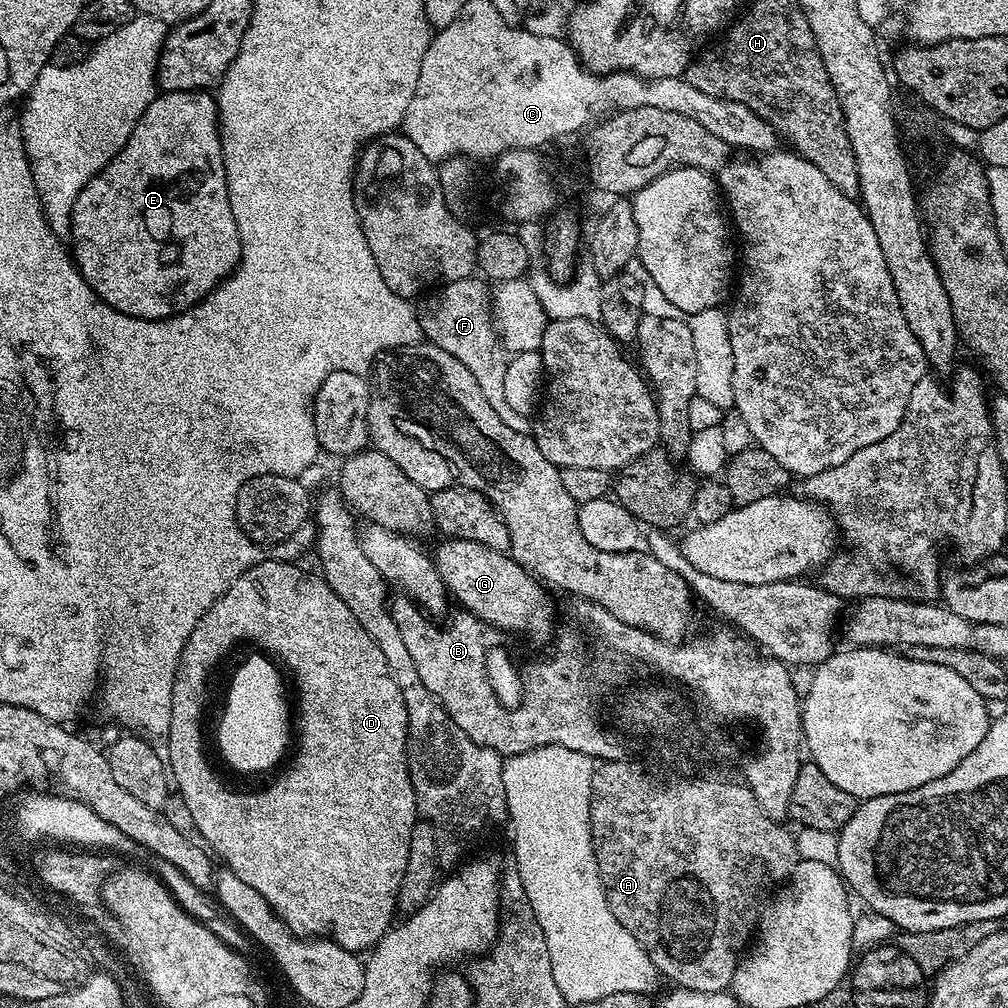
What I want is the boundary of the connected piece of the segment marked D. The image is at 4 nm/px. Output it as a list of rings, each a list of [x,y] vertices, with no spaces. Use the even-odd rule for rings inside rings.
[[[261,559],[261,560],[260,560],[260,561],[259,561],[259,562],[257,562],[257,564],[255,564],[255,566],[254,566],[254,567],[253,567],[253,568],[247,568],[247,570],[246,570],[246,571],[245,571],[245,574],[244,574],[244,575],[243,575],[243,577],[242,577],[242,578],[240,578],[240,579],[239,579],[239,584],[237,584],[237,585],[235,585],[235,586],[231,586],[231,588],[229,588],[229,589],[227,589],[227,590],[226,590],[226,594],[222,594],[222,598],[221,598],[221,599],[220,599],[220,600],[219,600],[219,601],[218,601],[218,602],[214,602],[214,606],[210,606],[210,610],[206,610],[206,614],[202,614],[202,618],[201,618],[201,619],[200,619],[200,621],[199,621],[199,622],[198,622],[198,626],[194,626],[194,630],[193,630],[193,631],[192,631],[192,633],[191,633],[191,634],[190,634],[190,638],[189,638],[189,639],[188,639],[188,641],[187,641],[187,642],[186,642],[186,646],[185,646],[185,647],[184,647],[184,649],[183,649],[183,650],[182,650],[182,654],[181,654],[181,655],[180,655],[180,664],[179,664],[179,665],[178,665],[178,667],[177,667],[177,668],[176,668],[176,681],[175,681],[175,682],[174,682],[174,690],[173,690],[173,691],[172,691],[172,709],[171,709],[171,710],[170,710],[170,730],[169,730],[169,731],[168,731],[168,734],[167,734],[167,737],[166,737],[166,743],[168,743],[168,752],[167,752],[167,751],[166,751],[166,763],[167,763],[167,766],[168,766],[168,770],[169,770],[169,773],[170,773],[170,780],[171,780],[171,783],[172,783],[172,784],[173,784],[173,785],[174,785],[174,788],[175,788],[175,791],[176,791],[176,792],[177,792],[177,793],[178,793],[178,794],[179,794],[179,795],[180,795],[180,797],[181,797],[181,798],[182,798],[182,802],[186,802],[186,806],[187,806],[187,808],[188,808],[188,809],[189,809],[189,810],[190,810],[190,818],[194,818],[194,826],[198,826],[198,830],[199,830],[199,831],[200,831],[200,833],[201,833],[201,834],[202,834],[202,838],[206,838],[206,842],[207,842],[207,843],[208,843],[208,848],[209,848],[209,849],[211,849],[211,851],[212,851],[212,852],[213,852],[213,853],[215,853],[215,855],[216,855],[216,856],[217,856],[217,857],[219,857],[219,856],[218,856],[218,855],[220,855],[220,856],[221,856],[221,858],[222,858],[222,859],[224,859],[224,861],[222,861],[222,864],[223,864],[223,867],[225,867],[225,868],[229,868],[229,870],[231,870],[231,871],[232,871],[232,872],[233,872],[233,873],[234,873],[234,874],[238,874],[238,878],[242,878],[242,882],[246,882],[246,886],[250,886],[250,887],[251,887],[251,888],[252,888],[252,889],[253,889],[253,890],[254,890],[254,891],[256,891],[256,892],[257,892],[257,893],[258,893],[258,894],[262,894],[262,898],[266,898],[266,902],[267,902],[267,903],[268,903],[268,905],[270,905],[270,906],[271,906],[271,907],[272,907],[272,909],[274,909],[274,910],[275,910],[275,912],[276,912],[276,914],[277,914],[277,916],[279,916],[279,917],[280,917],[280,920],[281,920],[281,921],[282,921],[282,922],[283,922],[283,923],[284,923],[284,924],[287,924],[287,925],[288,925],[288,929],[290,929],[290,931],[292,931],[292,932],[294,932],[294,933],[296,933],[296,935],[298,935],[298,936],[303,936],[303,937],[305,937],[305,938],[323,938],[323,939],[325,939],[325,940],[332,940],[332,941],[334,941],[334,943],[335,943],[335,944],[337,944],[337,945],[338,945],[338,946],[342,946],[342,947],[343,947],[343,948],[345,948],[345,949],[346,949],[346,950],[347,950],[347,951],[348,951],[348,952],[355,952],[355,953],[357,953],[357,954],[364,954],[364,953],[367,953],[367,952],[368,952],[368,951],[369,951],[369,950],[371,950],[371,949],[372,949],[372,948],[373,948],[373,946],[374,946],[374,945],[376,945],[376,943],[378,943],[378,942],[379,942],[379,941],[380,941],[380,940],[381,940],[381,938],[382,938],[382,937],[384,937],[384,936],[385,936],[385,934],[387,934],[387,933],[388,933],[388,929],[389,929],[389,928],[391,928],[391,927],[393,927],[393,924],[394,924],[394,919],[393,919],[393,920],[392,920],[392,912],[393,912],[393,913],[395,913],[395,912],[396,912],[396,911],[397,911],[397,907],[396,907],[396,899],[397,899],[397,898],[398,898],[398,886],[399,886],[399,885],[400,885],[400,883],[401,883],[401,882],[402,882],[402,874],[406,874],[406,858],[407,858],[407,857],[408,857],[408,855],[409,855],[409,854],[410,854],[410,834],[411,834],[411,833],[412,833],[412,831],[413,831],[413,830],[414,830],[414,826],[415,826],[415,825],[416,825],[416,823],[417,823],[417,822],[418,822],[418,813],[417,813],[417,810],[416,810],[416,799],[415,799],[415,798],[414,798],[414,786],[413,786],[413,785],[412,785],[412,782],[411,782],[411,780],[410,780],[410,774],[409,774],[409,773],[408,773],[408,719],[407,719],[407,718],[406,718],[406,702],[402,702],[402,690],[398,690],[398,682],[394,682],[394,678],[393,678],[393,677],[392,677],[392,675],[391,675],[391,674],[390,674],[390,666],[386,666],[386,658],[385,658],[385,657],[384,657],[384,655],[382,655],[382,650],[378,650],[378,642],[374,642],[374,638],[370,638],[370,634],[366,634],[366,630],[362,630],[362,622],[358,622],[358,618],[354,618],[354,614],[353,614],[353,613],[352,613],[352,611],[351,611],[351,610],[350,610],[350,606],[346,606],[346,602],[342,602],[342,598],[338,598],[338,594],[334,594],[334,590],[333,590],[333,589],[332,589],[332,587],[330,587],[330,585],[329,585],[329,584],[327,584],[327,582],[326,582],[326,581],[325,581],[325,580],[323,580],[323,579],[322,579],[322,578],[321,578],[321,577],[320,577],[320,576],[319,576],[319,575],[316,575],[316,576],[311,576],[311,574],[310,574],[310,573],[308,573],[308,572],[307,572],[307,570],[306,570],[306,569],[304,569],[304,568],[299,568],[299,566],[298,566],[298,565],[296,565],[296,564],[287,564],[287,562],[286,562],[286,561],[284,561],[284,560],[264,560],[264,559]],[[243,640],[245,640],[245,642],[246,642],[246,643],[248,643],[248,644],[257,644],[257,646],[255,646],[255,647],[256,647],[256,648],[257,648],[257,649],[259,649],[259,651],[260,651],[260,652],[261,652],[261,653],[264,653],[264,654],[271,654],[271,655],[272,655],[272,656],[273,656],[273,657],[275,657],[275,659],[276,659],[276,660],[277,660],[277,661],[279,661],[279,663],[280,663],[280,664],[281,664],[281,665],[283,665],[283,667],[284,667],[284,668],[285,668],[285,666],[286,666],[286,667],[288,667],[288,668],[289,668],[289,670],[290,670],[290,671],[292,671],[292,672],[296,672],[296,671],[298,671],[298,670],[299,670],[299,668],[300,668],[300,656],[299,656],[299,654],[298,654],[298,653],[296,653],[296,651],[298,651],[298,650],[299,650],[299,648],[300,648],[300,647],[302,647],[302,646],[303,646],[303,644],[304,644],[304,648],[305,648],[305,652],[304,652],[304,656],[305,656],[305,658],[306,658],[306,659],[308,659],[308,668],[309,668],[309,670],[310,670],[310,671],[312,671],[312,672],[308,672],[308,673],[306,673],[306,674],[305,674],[305,676],[304,676],[304,684],[305,684],[305,688],[304,688],[304,689],[302,689],[302,690],[301,690],[301,692],[300,692],[300,737],[298,737],[298,735],[297,735],[297,736],[296,736],[296,737],[295,737],[295,740],[294,740],[294,751],[293,751],[293,752],[292,752],[292,753],[291,753],[291,756],[290,756],[290,760],[291,760],[291,758],[292,758],[292,765],[290,765],[290,766],[289,766],[289,768],[288,768],[288,769],[286,769],[286,770],[285,770],[285,772],[284,772],[284,773],[282,773],[282,774],[281,774],[281,776],[280,776],[280,777],[278,777],[278,778],[277,778],[277,780],[276,780],[276,781],[274,781],[274,782],[273,782],[273,784],[268,784],[268,785],[266,785],[266,786],[265,786],[265,788],[260,788],[260,789],[258,789],[258,790],[257,790],[257,792],[235,792],[235,790],[234,790],[234,789],[232,789],[232,788],[227,788],[227,786],[226,786],[226,785],[224,785],[224,784],[223,784],[223,782],[222,782],[222,781],[220,781],[220,780],[219,780],[219,778],[218,778],[218,777],[216,777],[216,772],[215,772],[215,770],[214,770],[214,769],[212,769],[212,764],[211,764],[211,762],[210,762],[210,761],[208,761],[208,756],[207,756],[207,754],[206,754],[206,753],[204,753],[204,732],[203,732],[203,730],[202,730],[202,729],[200,729],[200,719],[202,719],[202,718],[203,718],[203,716],[204,716],[204,695],[206,695],[206,694],[207,694],[207,692],[208,692],[208,675],[210,675],[210,674],[211,674],[211,672],[212,672],[212,667],[214,667],[214,666],[215,666],[215,664],[216,664],[216,663],[218,663],[218,662],[219,662],[219,660],[220,660],[220,659],[222,659],[222,658],[223,658],[223,656],[224,656],[224,655],[226,655],[226,654],[227,654],[227,652],[228,652],[228,651],[230,651],[230,650],[231,650],[231,648],[232,648],[232,647],[234,647],[234,646],[235,646],[235,644],[240,644],[240,643],[242,643],[242,642],[243,642]],[[320,704],[321,704],[321,706],[322,706],[322,707],[324,707],[324,712],[325,712],[325,714],[326,714],[326,715],[328,715],[328,720],[329,720],[329,721],[328,721],[328,720],[316,720],[316,711],[318,711],[318,710],[319,710],[319,708],[320,708]]]

